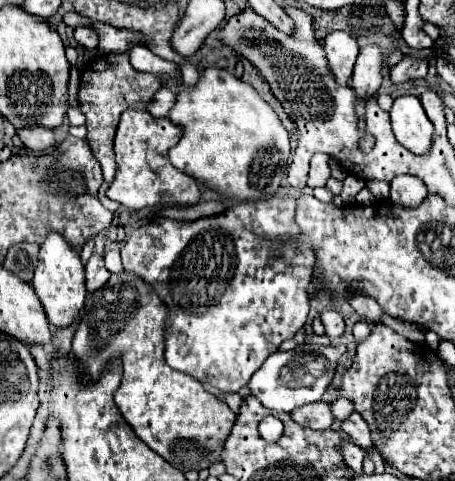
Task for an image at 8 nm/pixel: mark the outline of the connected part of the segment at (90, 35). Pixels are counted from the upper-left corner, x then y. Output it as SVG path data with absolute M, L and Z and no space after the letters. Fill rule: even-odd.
M76 27L74 29L74 39L88 51L96 51L98 47L98 35L94 29L90 27Z

